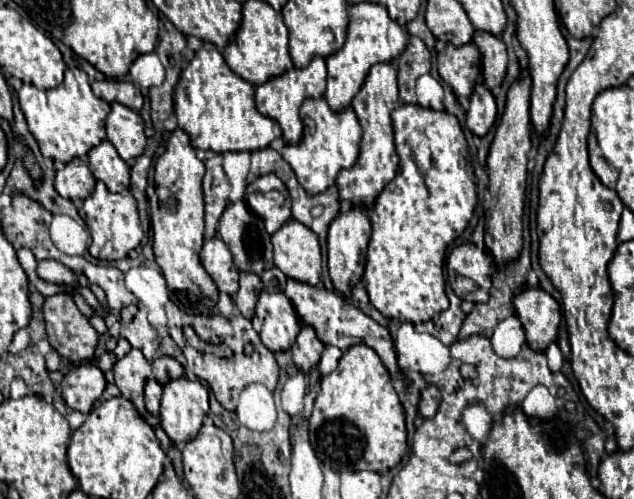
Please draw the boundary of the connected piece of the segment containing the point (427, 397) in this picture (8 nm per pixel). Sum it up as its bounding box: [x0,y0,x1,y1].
[419,386,441,418]

